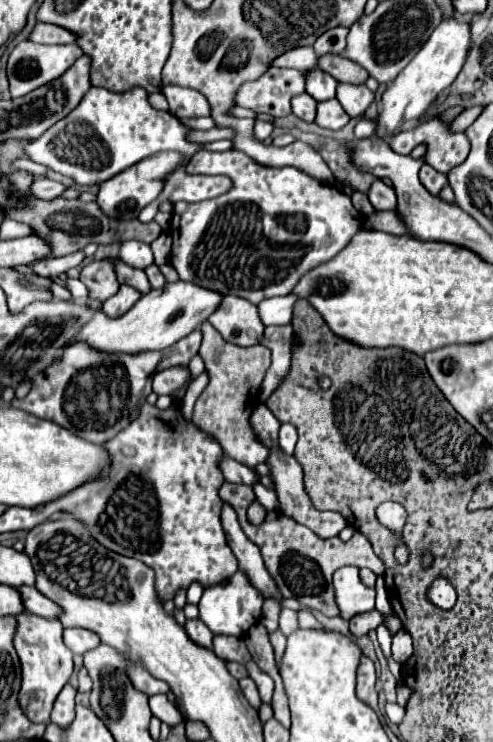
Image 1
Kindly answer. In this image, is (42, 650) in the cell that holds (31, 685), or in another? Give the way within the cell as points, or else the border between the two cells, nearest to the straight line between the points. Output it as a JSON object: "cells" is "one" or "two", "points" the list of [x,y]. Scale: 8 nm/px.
{"cells":"one","points":[[38,666]]}

